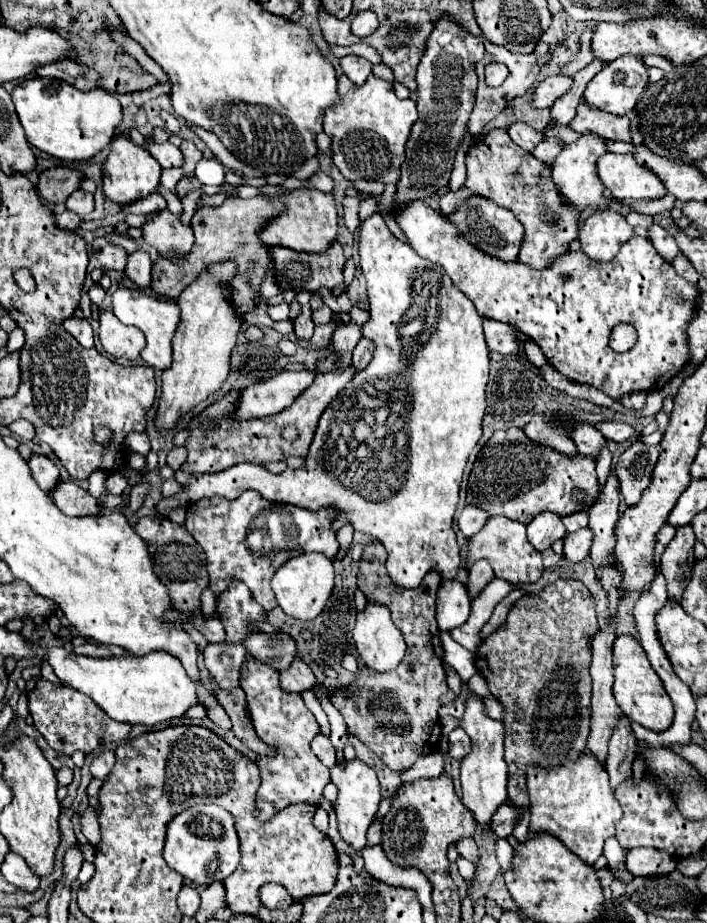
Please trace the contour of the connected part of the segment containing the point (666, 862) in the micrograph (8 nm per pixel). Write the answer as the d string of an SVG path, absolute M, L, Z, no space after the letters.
M630 849L626 855L626 865L628 871L634 877L646 877L646 875L660 875L660 873L670 873L676 869L676 859L664 851L658 849Z

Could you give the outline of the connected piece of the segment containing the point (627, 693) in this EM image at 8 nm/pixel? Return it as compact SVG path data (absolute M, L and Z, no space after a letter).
M618 635L614 641L612 657L614 657L614 697L622 713L630 721L636 721L646 729L652 729L652 731L668 729L668 725L672 725L674 707L668 693L664 691L660 677L652 669L640 641L636 641L632 635Z

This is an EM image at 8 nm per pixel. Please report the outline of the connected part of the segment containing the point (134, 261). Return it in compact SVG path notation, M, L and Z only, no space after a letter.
M136 251L136 253L128 255L128 263L126 263L124 275L134 283L136 289L146 291L148 285L150 285L150 267L152 267L152 261L150 261L148 253Z

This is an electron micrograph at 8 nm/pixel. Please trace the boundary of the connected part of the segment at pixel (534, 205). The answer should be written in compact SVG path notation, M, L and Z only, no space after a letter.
M492 129L486 135L484 145L468 153L466 167L468 177L464 187L458 193L446 193L444 197L440 197L440 209L446 215L452 213L464 197L484 195L496 205L510 209L514 217L524 225L524 241L518 255L520 263L534 269L544 269L552 265L556 257L568 251L570 241L578 237L578 213L564 211L560 197L556 197L556 187L552 185L550 167L534 159L528 151L520 149L510 139L506 129Z

